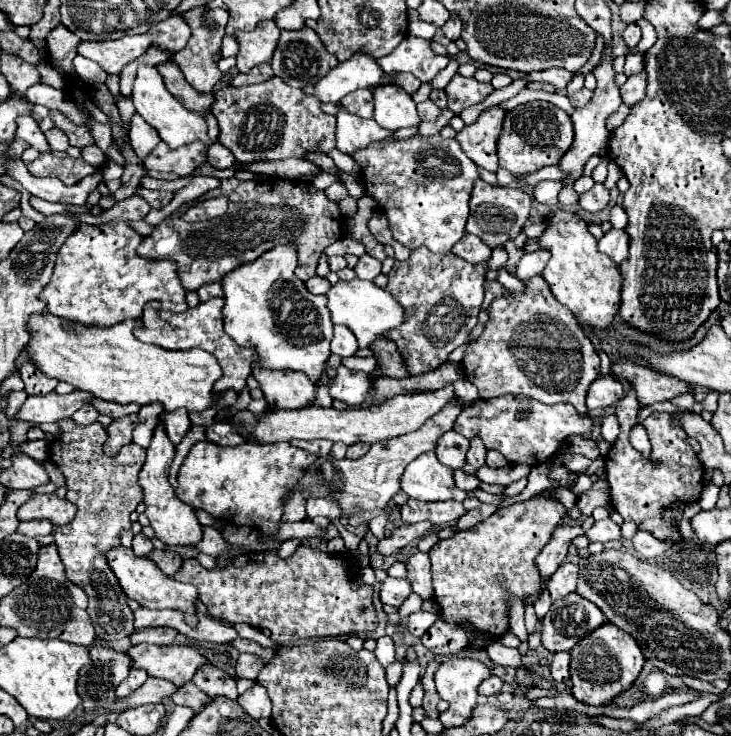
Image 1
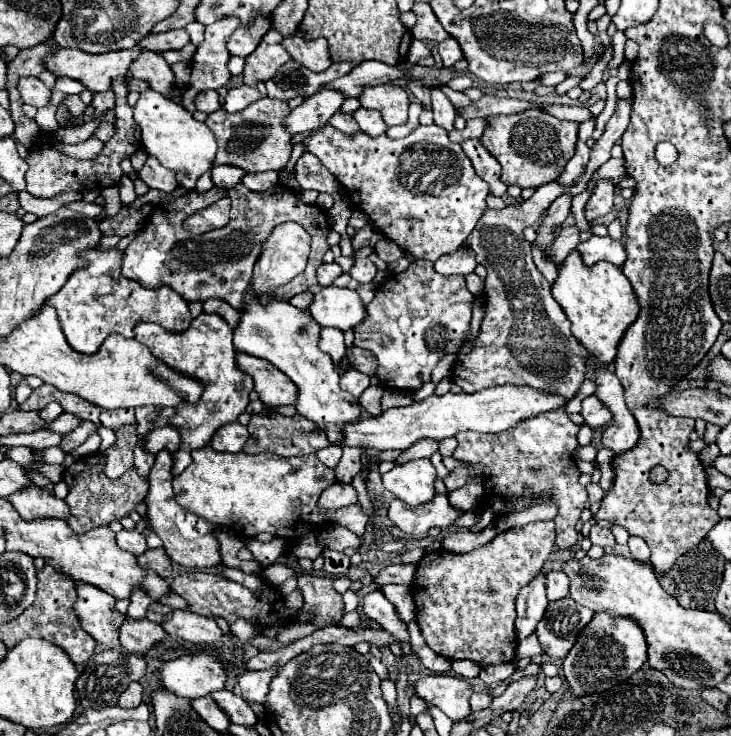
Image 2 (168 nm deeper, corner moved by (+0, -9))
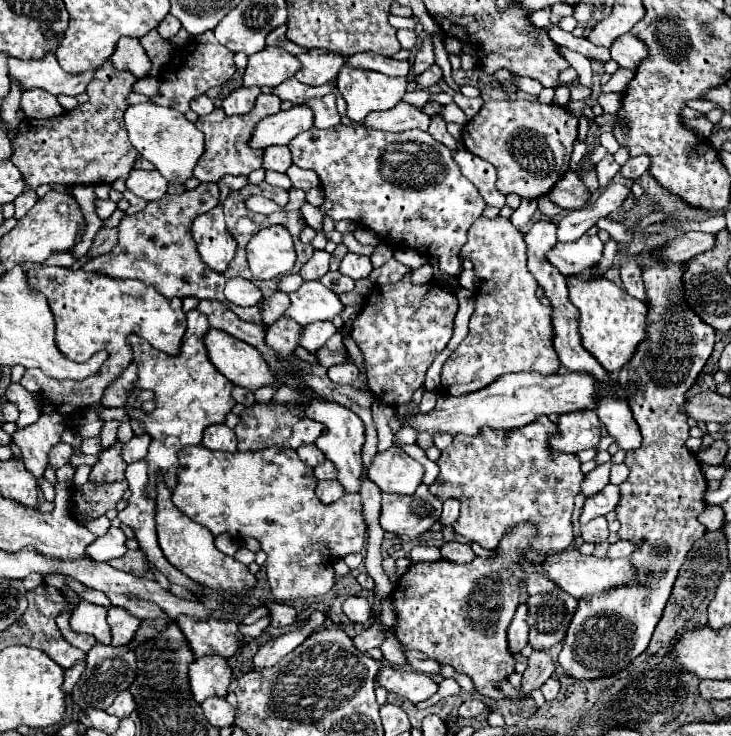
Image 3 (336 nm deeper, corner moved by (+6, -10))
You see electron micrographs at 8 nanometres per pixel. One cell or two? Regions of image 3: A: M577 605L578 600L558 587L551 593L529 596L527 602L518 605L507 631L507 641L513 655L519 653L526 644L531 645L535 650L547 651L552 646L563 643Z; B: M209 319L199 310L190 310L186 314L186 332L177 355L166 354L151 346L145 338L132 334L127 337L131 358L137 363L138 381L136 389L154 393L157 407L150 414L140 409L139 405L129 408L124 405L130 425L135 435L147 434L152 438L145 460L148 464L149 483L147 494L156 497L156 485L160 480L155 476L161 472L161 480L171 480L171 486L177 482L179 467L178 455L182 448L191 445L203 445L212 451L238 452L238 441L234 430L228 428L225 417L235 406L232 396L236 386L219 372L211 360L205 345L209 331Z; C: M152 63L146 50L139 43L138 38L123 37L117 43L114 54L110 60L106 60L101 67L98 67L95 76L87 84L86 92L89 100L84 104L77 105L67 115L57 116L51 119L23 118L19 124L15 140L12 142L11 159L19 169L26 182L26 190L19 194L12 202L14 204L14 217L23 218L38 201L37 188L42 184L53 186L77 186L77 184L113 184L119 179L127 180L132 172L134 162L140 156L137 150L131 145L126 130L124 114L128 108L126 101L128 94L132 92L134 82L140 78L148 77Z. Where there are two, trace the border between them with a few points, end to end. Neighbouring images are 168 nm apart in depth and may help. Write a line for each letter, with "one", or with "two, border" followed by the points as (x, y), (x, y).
A: two, border (526, 602), (528, 614), (526, 622), (529, 627), (528, 643)
B: two, border (223, 423), (213, 423), (210, 425), (202, 433), (202, 444)
C: two, border (110, 60), (117, 69), (129, 72), (138, 78)

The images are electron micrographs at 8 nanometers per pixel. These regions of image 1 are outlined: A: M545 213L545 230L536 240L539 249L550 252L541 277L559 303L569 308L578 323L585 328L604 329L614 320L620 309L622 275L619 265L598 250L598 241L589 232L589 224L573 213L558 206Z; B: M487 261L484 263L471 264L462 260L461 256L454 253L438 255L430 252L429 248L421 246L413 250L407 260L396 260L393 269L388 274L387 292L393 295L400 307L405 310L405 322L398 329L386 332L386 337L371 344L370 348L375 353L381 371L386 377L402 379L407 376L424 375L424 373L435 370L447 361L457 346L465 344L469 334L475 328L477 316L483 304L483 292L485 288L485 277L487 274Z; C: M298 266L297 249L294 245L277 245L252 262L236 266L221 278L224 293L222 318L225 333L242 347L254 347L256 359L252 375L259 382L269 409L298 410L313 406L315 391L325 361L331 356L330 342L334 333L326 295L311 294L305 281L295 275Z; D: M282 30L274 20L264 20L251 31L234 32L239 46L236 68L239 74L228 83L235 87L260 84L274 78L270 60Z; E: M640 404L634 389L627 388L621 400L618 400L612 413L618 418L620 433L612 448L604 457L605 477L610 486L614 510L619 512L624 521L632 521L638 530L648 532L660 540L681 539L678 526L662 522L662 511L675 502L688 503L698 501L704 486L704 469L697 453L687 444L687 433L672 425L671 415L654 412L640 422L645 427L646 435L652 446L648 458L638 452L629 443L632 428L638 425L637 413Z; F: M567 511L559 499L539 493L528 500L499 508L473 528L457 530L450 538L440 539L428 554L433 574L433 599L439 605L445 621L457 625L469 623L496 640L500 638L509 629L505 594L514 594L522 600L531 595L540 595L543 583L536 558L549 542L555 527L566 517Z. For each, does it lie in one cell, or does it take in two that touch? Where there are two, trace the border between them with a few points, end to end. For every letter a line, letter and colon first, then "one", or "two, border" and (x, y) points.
A: one
B: two, border (385, 337), (396, 345), (410, 374)
C: two, border (253, 366), (297, 370), (303, 372), (316, 384)
D: two, border (269, 63), (264, 61), (253, 65), (245, 72), (239, 73)
E: one
F: one

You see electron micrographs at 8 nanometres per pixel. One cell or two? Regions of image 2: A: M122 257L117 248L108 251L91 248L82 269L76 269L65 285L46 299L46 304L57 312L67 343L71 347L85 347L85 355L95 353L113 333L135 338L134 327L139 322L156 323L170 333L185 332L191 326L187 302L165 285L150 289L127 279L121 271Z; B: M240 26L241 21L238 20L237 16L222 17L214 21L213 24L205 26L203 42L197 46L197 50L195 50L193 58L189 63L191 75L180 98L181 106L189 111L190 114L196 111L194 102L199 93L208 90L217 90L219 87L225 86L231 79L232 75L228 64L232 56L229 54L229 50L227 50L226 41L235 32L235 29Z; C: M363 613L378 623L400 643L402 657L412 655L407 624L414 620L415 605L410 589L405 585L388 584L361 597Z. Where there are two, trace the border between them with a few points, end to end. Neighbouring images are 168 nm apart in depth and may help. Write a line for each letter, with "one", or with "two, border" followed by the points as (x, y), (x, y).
A: one
B: one
C: two, border (380, 588), (382, 594), (394, 607), (398, 618), (406, 625)

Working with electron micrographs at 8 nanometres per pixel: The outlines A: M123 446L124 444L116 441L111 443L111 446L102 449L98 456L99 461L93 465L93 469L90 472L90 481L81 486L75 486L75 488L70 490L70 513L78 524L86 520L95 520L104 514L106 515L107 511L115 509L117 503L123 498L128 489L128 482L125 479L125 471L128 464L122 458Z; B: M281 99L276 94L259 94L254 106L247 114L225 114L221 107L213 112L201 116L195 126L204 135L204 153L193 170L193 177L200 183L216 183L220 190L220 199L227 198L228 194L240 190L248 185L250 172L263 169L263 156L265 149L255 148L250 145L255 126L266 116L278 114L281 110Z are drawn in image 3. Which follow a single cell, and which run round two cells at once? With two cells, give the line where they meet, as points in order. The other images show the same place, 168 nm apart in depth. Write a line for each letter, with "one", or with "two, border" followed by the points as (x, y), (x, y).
A: two, border (124, 479), (102, 484), (90, 481)
B: two, border (246, 176), (225, 174), (215, 182)

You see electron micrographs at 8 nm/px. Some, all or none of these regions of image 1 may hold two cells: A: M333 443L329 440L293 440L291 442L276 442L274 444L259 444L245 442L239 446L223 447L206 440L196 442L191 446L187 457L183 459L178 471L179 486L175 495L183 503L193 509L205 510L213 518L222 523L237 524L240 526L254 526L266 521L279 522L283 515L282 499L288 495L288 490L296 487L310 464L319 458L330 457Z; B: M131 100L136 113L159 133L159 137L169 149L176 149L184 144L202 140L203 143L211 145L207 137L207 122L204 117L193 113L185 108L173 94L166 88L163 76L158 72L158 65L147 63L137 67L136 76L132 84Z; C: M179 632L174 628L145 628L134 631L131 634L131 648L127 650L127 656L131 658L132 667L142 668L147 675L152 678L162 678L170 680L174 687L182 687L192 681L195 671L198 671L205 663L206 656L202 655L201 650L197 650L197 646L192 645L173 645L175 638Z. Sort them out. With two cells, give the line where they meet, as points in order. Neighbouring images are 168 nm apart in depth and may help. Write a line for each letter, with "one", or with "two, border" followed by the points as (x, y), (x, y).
A: two, border (290, 442), (304, 449), (317, 456)
B: one
C: two, border (133, 645), (139, 643), (172, 645)

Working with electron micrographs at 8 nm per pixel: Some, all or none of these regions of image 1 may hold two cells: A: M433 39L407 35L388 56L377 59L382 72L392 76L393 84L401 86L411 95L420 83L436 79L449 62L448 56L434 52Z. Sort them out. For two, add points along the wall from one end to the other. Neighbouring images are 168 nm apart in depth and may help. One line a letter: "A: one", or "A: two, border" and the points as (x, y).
A: two, border (389, 74), (396, 71), (410, 72), (420, 82)

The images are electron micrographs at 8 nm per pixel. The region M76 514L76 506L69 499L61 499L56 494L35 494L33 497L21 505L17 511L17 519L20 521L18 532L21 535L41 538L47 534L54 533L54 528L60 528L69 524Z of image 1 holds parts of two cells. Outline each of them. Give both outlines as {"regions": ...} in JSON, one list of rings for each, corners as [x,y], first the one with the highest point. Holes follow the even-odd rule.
{"regions":[[[[35,494],[21,505],[17,511],[20,522],[50,520],[54,528],[69,524],[76,514],[76,506],[69,499],[61,499],[56,494]]],[[[35,520],[29,522],[20,522],[18,526],[18,532],[21,535],[27,535],[29,537],[41,538],[47,536],[47,534],[54,533],[53,524],[50,520]]]]}

